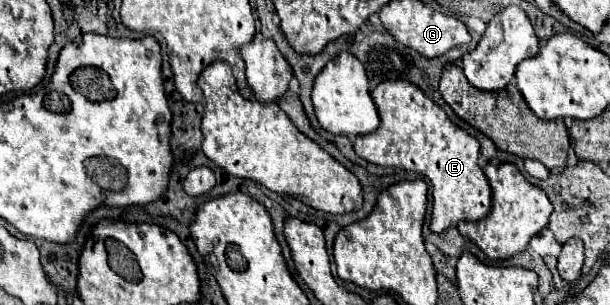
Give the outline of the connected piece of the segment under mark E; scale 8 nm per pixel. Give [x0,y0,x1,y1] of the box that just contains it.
[356,81,492,233]

